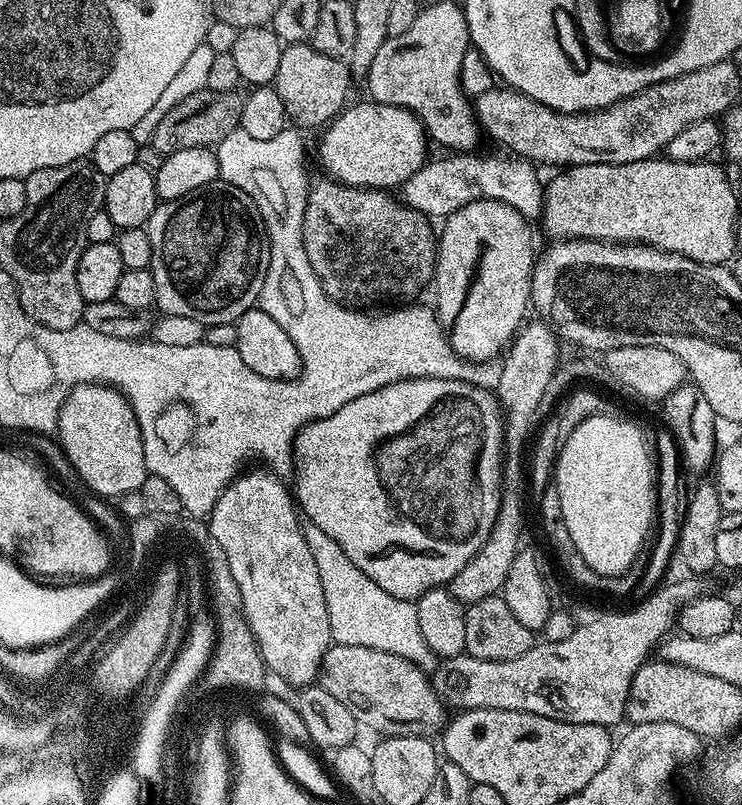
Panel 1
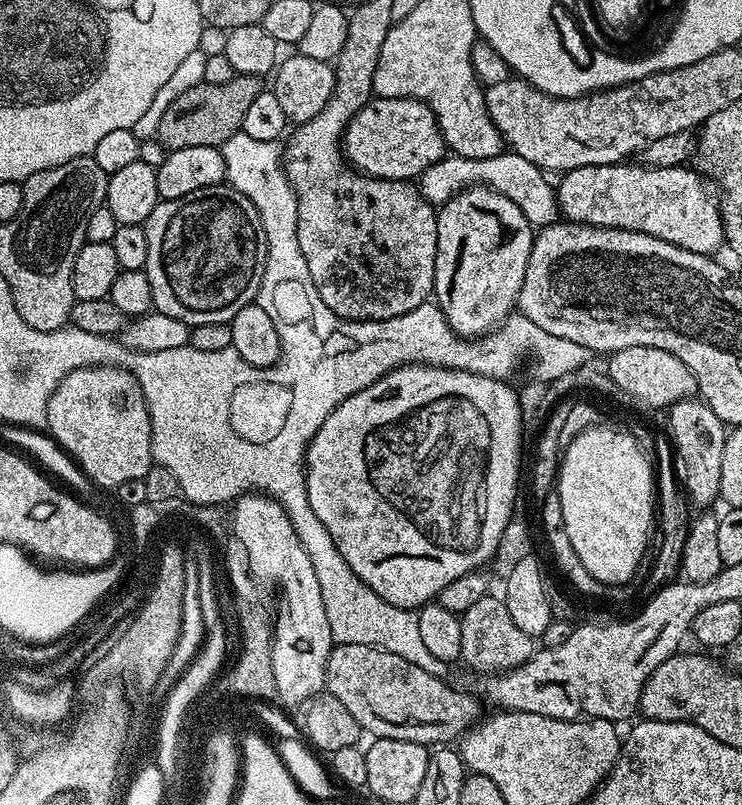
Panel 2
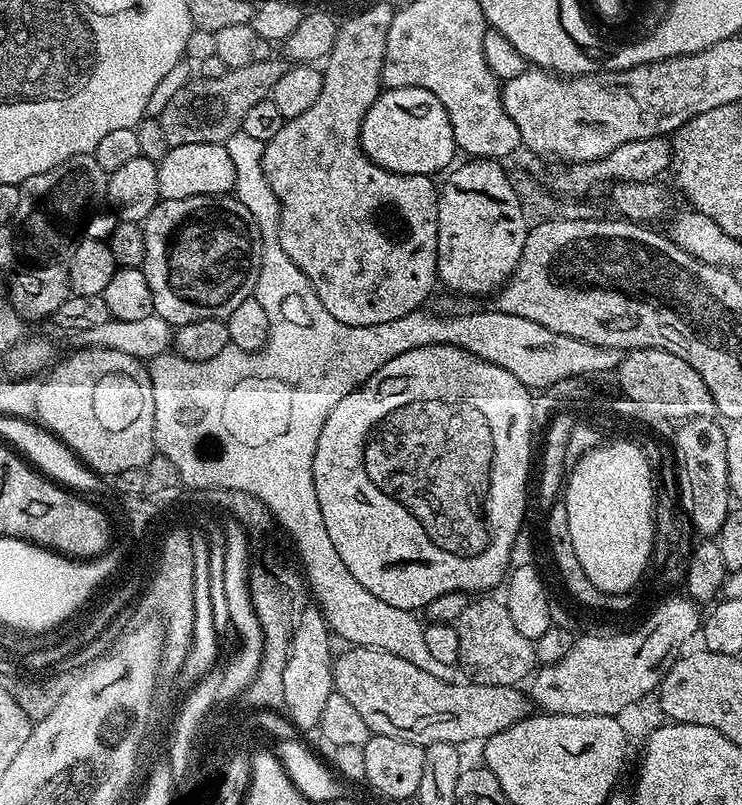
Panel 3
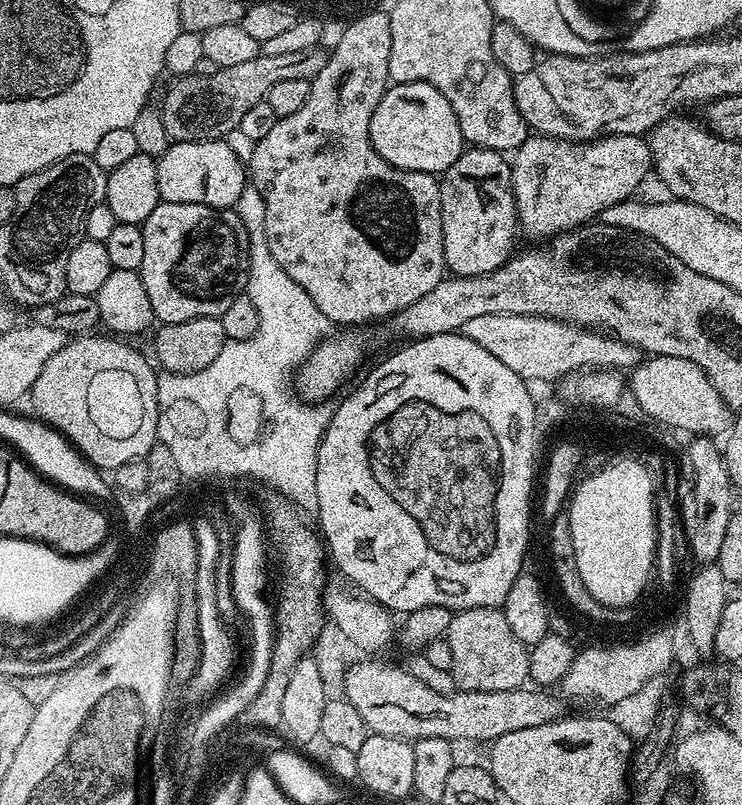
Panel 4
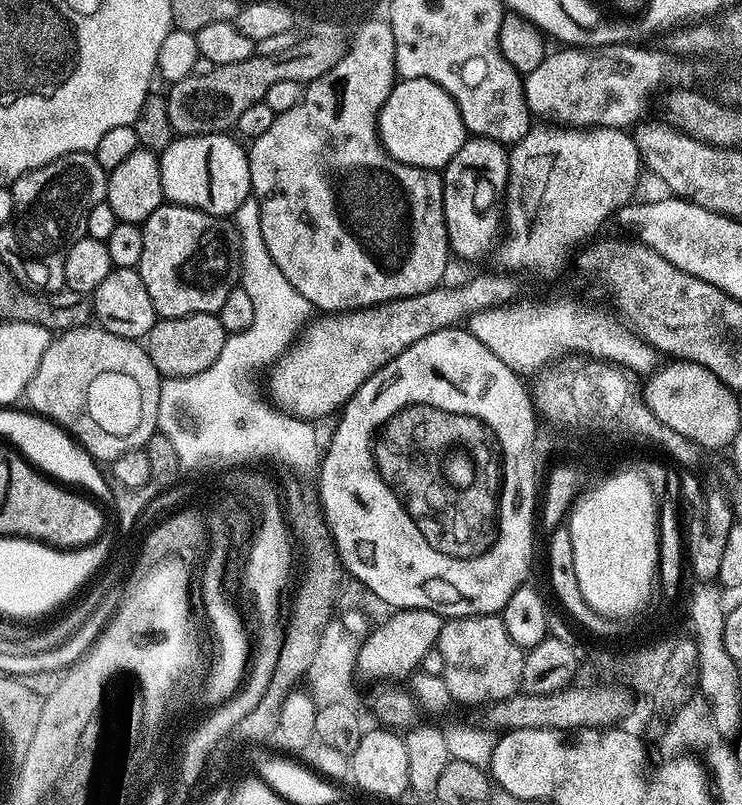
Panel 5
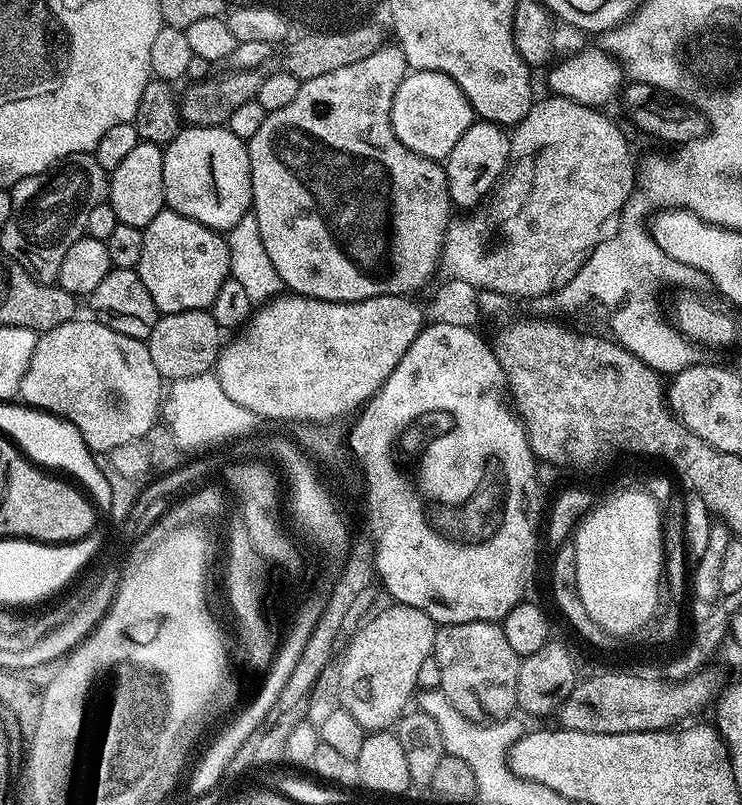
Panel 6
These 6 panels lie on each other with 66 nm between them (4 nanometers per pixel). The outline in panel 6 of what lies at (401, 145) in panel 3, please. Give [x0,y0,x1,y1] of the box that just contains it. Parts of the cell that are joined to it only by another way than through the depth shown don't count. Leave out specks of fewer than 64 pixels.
[392,71,474,161]

